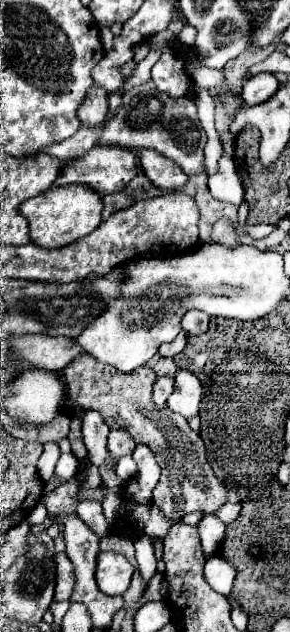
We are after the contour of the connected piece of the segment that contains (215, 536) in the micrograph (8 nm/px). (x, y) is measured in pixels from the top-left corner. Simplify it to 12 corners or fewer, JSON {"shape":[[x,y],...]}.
{"shape":[[207,514],[197,525],[204,554],[214,554],[214,542],[224,538],[226,526]]}

